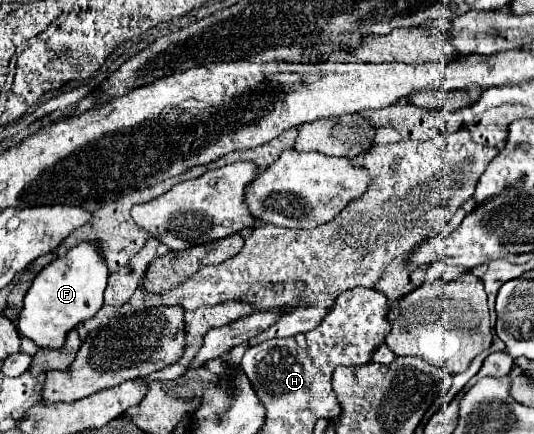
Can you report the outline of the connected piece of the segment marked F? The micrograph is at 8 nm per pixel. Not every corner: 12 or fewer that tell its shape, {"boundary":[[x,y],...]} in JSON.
{"boundary":[[100,243],[72,247],[32,281],[18,331],[60,349],[102,307]]}

